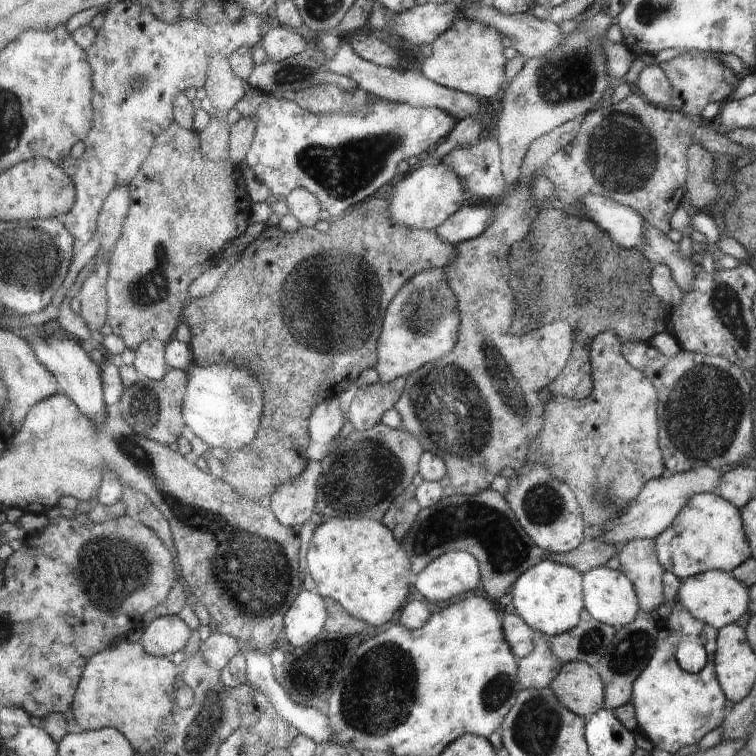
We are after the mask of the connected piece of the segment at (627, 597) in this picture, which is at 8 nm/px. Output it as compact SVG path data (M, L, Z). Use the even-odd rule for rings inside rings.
M597 567L584 576L585 613L590 614L598 622L620 628L630 625L638 617L638 597L630 579L622 572Z

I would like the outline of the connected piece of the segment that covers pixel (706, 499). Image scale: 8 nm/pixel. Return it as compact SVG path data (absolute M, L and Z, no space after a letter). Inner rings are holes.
M700 493L677 515L676 521L654 539L658 562L680 580L707 571L731 573L751 558L742 528L741 512L718 493Z

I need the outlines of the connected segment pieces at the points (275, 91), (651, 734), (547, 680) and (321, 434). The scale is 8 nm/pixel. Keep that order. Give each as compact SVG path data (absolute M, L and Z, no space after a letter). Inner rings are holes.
M313 44L308 45L302 52L296 54L296 56L286 58L286 60L266 60L254 68L253 73L249 76L248 86L273 95L281 95L286 90L292 90L297 93L307 88L321 87L332 83L338 83L338 86L344 87L346 90L356 88L357 82L354 82L354 80L344 78L344 75L337 75L332 71L326 70L325 62L330 59L330 53L320 45Z
M680 602L673 604L668 625L657 636L655 650L647 668L633 683L632 703L635 707L637 732L649 740L654 748L674 755L694 749L702 738L724 718L726 696L722 692L714 666L717 650L716 630L706 622L696 620ZM682 636L698 636L706 650L706 666L697 674L689 674L680 668L677 659L678 642Z
M539 631L532 634L534 650L517 662L517 678L521 689L550 687L563 663L550 652L550 636Z
M340 397L327 398L312 412L310 417L310 460L321 462L329 453L330 442L340 434L344 426L344 413L340 407Z

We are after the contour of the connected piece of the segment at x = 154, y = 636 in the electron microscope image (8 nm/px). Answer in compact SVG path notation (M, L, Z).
M168 615L153 621L145 630L140 642L158 657L172 657L178 650L186 648L190 628L178 615Z

